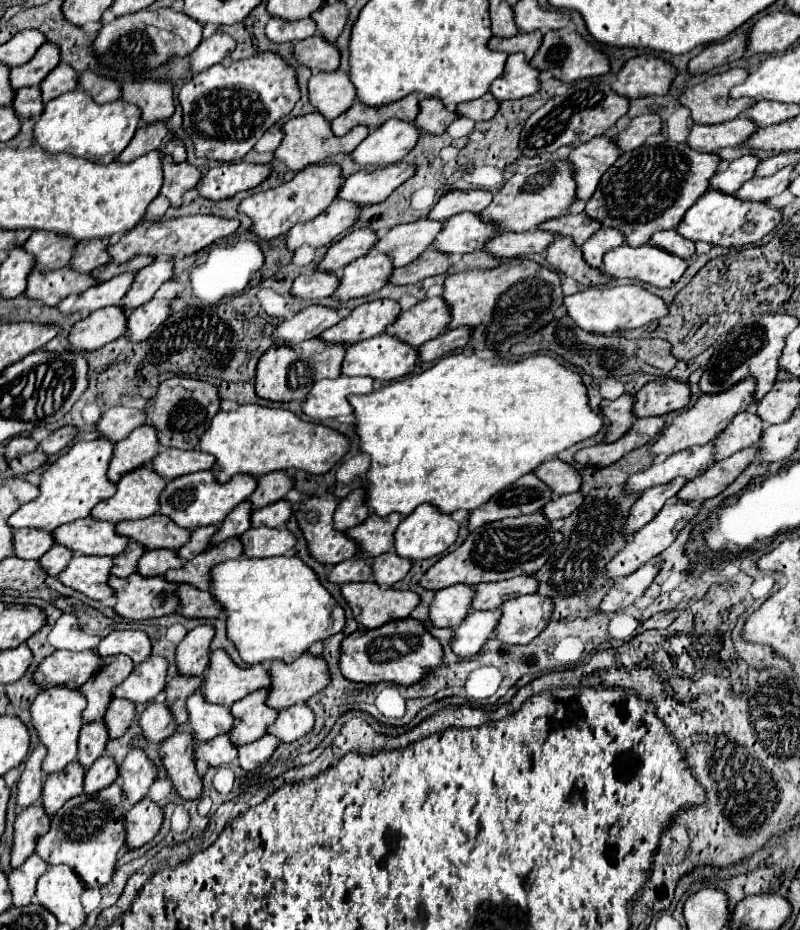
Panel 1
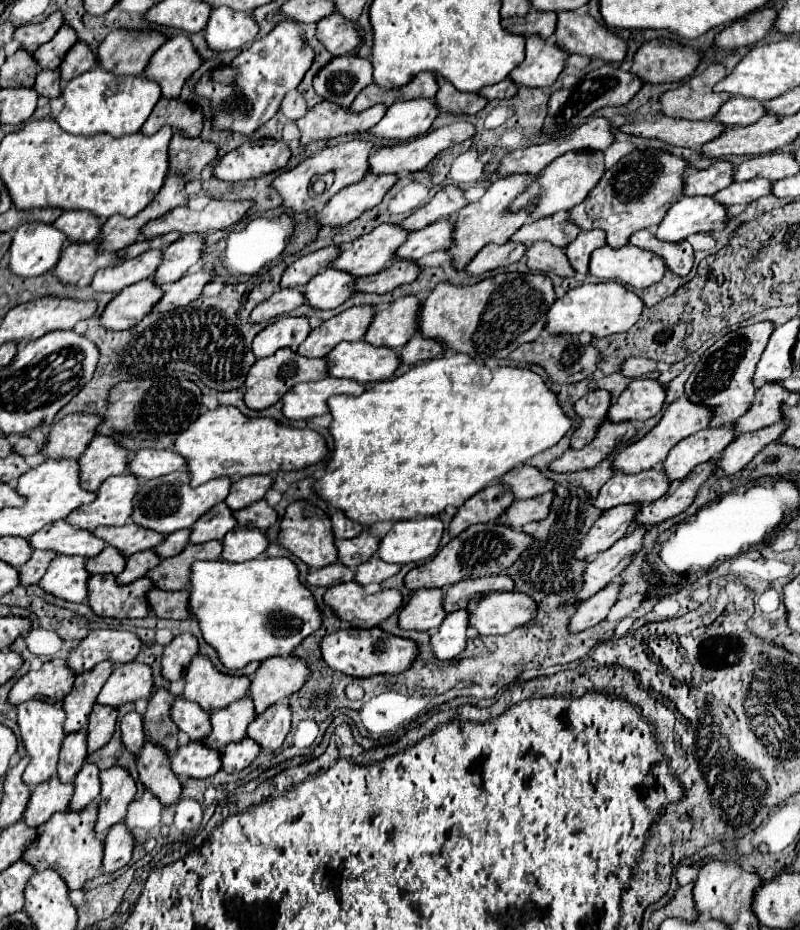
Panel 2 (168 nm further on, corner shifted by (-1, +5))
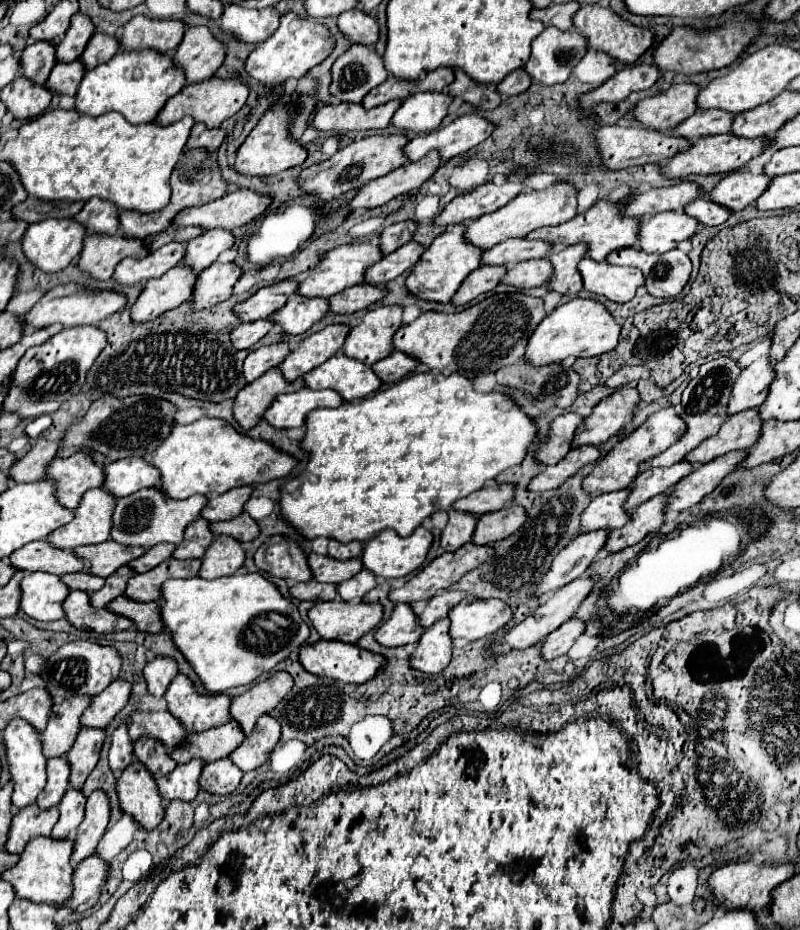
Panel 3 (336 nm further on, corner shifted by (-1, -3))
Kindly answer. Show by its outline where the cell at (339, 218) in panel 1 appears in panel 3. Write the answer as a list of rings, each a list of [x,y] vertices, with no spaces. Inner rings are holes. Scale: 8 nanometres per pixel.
[[[433,152],[419,162],[407,162],[403,166],[395,168],[393,172],[389,172],[377,180],[371,180],[351,200],[351,204],[349,204],[351,212],[355,212],[359,208],[371,210],[371,208],[383,206],[389,200],[393,200],[395,196],[409,192],[413,188],[419,188],[439,168],[439,164],[441,164],[439,154]]]

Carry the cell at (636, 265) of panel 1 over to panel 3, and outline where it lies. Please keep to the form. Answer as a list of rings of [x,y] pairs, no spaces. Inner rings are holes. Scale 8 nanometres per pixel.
[[[583,258],[579,270],[585,290],[603,294],[615,302],[629,302],[637,290],[645,286],[645,276],[641,270],[629,266],[613,266],[607,260],[593,262],[591,258]]]

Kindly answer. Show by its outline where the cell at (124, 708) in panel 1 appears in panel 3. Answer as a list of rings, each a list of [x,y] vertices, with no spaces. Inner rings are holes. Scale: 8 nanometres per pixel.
[[[81,728],[73,748],[67,752],[67,760],[71,762],[71,776],[69,782],[75,788],[81,788],[89,772],[95,768],[99,760],[99,752],[105,740],[105,730]]]

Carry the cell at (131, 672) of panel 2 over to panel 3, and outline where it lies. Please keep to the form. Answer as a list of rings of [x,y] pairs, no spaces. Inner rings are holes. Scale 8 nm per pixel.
[[[117,678],[113,680],[101,694],[93,696],[91,706],[81,716],[81,726],[93,726],[93,728],[105,728],[117,712],[121,712],[131,696],[131,682]]]

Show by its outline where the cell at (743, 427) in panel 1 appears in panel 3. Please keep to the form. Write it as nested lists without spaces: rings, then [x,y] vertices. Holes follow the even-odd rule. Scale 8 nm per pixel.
[[[681,460],[673,466],[667,468],[649,468],[645,472],[641,472],[635,482],[631,484],[631,496],[625,504],[625,510],[633,510],[639,504],[647,502],[649,498],[669,490],[671,486],[675,486],[675,482],[679,482],[681,478],[689,476],[689,472],[693,472],[693,468],[697,468],[697,464],[691,464],[687,460]]]

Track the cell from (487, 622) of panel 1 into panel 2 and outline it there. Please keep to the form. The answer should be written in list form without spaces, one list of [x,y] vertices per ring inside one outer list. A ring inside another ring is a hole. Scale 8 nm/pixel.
[[[457,610],[445,616],[437,630],[431,630],[431,652],[437,660],[451,660],[465,650],[469,614],[465,610]]]

